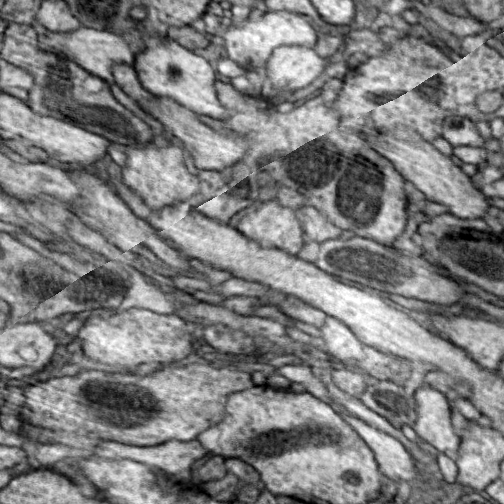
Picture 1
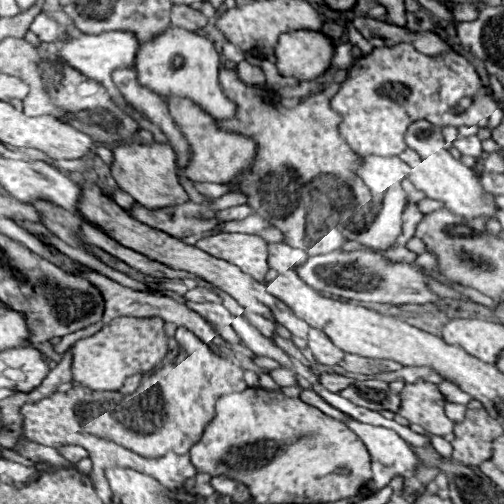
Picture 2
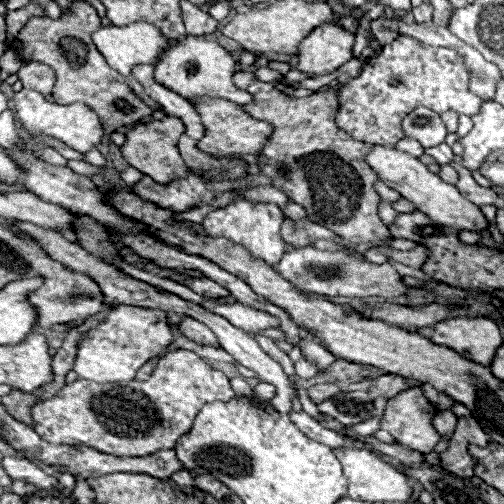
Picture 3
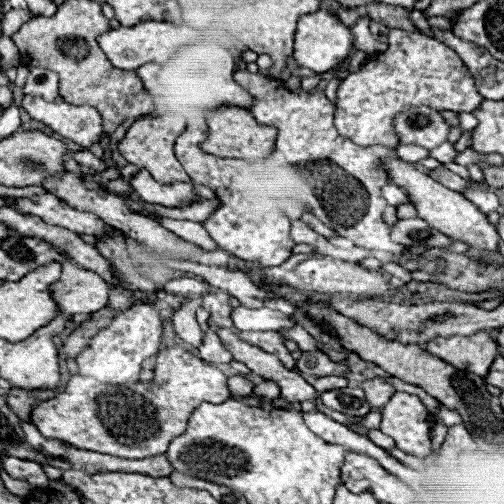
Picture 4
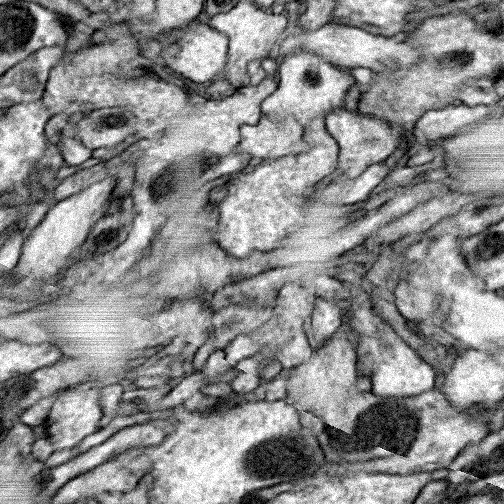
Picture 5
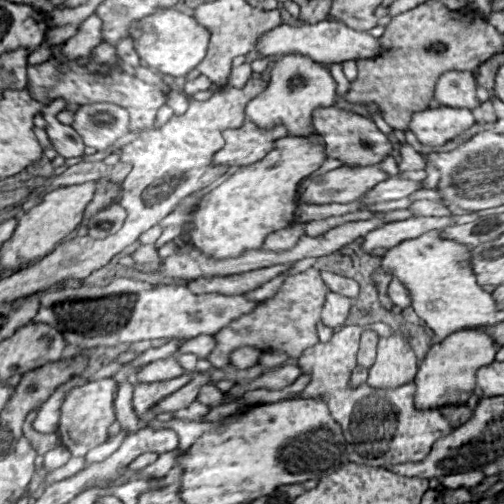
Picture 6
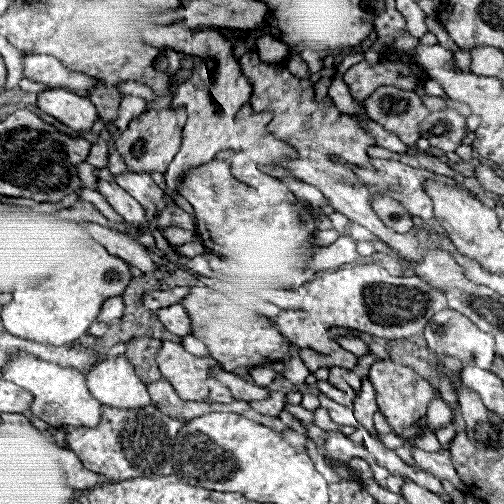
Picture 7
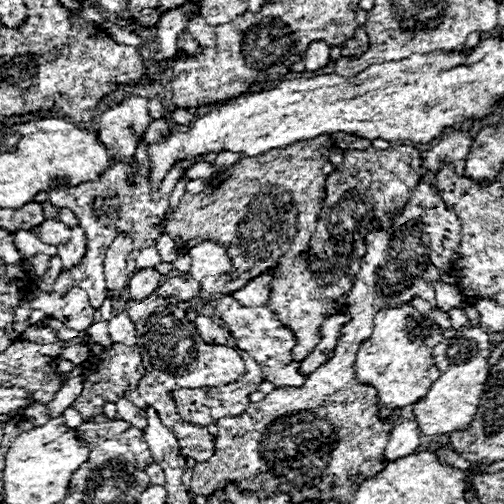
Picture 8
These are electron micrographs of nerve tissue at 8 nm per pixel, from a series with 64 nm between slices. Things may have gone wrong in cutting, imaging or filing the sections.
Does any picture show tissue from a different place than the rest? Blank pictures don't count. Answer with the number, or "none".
8

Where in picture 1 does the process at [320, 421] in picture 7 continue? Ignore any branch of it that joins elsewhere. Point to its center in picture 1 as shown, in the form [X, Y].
[304, 449]

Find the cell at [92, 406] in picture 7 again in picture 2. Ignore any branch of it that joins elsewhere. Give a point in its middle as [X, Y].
[20, 370]

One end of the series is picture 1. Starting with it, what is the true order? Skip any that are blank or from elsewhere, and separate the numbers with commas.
1, 2, 3, 4, 5, 6, 7

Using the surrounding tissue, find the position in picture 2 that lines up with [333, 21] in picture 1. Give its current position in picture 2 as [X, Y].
[337, 10]

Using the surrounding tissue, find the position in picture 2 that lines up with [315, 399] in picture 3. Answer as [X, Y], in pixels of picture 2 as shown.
[330, 384]

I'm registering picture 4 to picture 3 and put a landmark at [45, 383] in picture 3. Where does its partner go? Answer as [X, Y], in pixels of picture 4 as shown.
[46, 378]

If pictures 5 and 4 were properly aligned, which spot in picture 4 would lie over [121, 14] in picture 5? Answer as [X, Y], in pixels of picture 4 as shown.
[403, 0]

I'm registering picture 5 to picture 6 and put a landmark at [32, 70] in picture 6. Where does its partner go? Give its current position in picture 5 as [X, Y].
[54, 73]

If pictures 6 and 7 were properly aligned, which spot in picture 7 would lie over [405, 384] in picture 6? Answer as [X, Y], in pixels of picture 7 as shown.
[103, 401]

